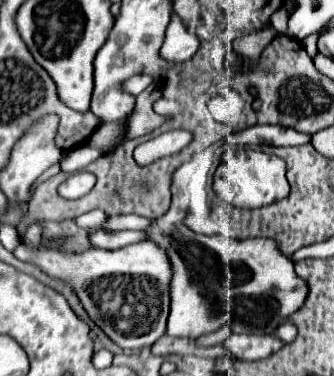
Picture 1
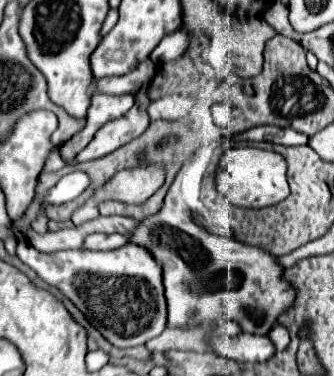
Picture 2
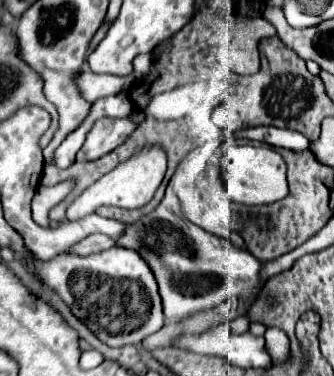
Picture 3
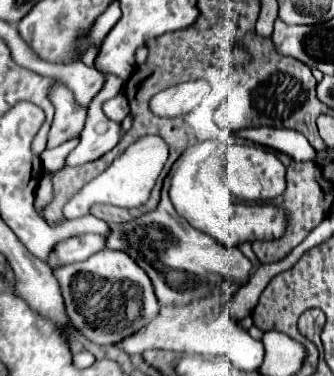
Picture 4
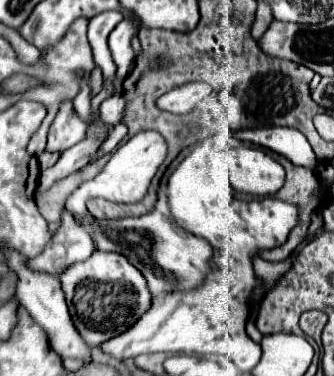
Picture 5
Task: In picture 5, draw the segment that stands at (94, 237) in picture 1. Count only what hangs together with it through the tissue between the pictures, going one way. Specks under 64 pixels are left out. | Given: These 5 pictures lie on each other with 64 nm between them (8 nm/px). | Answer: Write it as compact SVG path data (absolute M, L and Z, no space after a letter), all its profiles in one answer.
M64 212L62 224L52 232L52 240L44 246L40 256L28 258L26 264L32 272L44 272L50 276L60 276L64 268L86 260L96 250L90 234L76 226L72 216Z

